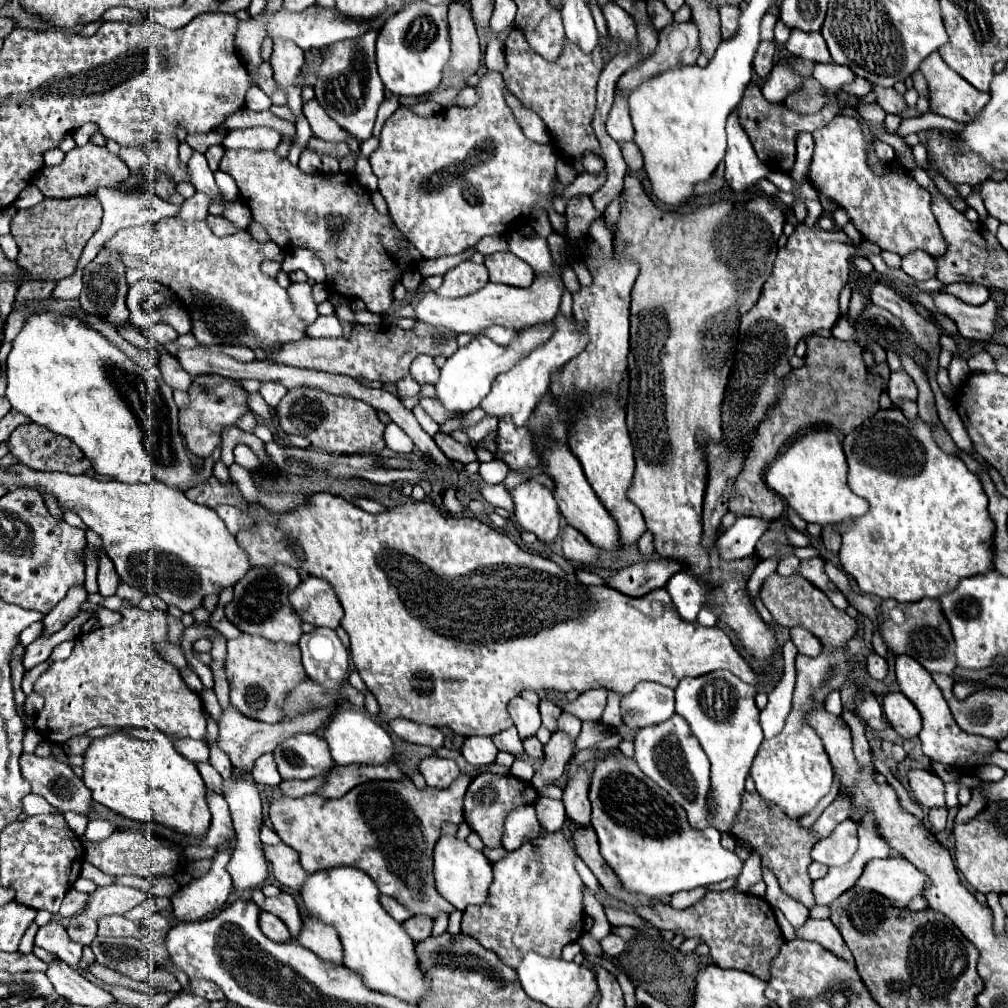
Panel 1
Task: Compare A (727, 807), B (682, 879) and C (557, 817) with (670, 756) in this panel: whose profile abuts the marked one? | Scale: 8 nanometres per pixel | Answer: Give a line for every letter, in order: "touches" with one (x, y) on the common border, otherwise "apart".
A: touches (707, 758)
B: touches (668, 795)
C: apart

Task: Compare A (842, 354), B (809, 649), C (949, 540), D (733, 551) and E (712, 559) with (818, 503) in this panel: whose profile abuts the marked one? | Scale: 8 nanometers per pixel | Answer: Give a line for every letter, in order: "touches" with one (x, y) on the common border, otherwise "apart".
A: touches (768, 466)
B: apart
C: touches (849, 485)
D: apart
E: apart

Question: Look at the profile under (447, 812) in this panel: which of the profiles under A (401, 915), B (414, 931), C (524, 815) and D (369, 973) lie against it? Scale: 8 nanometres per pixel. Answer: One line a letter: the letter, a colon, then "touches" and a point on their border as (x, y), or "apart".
A: touches (399, 902)
B: touches (424, 914)
C: apart
D: touches (352, 866)

